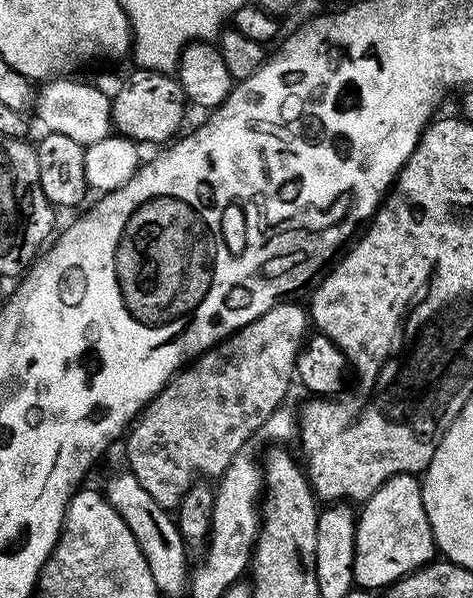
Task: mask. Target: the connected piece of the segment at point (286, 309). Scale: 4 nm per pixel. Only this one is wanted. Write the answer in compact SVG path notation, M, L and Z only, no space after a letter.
M285 299L279 305L270 307L270 311L258 315L258 319L246 323L241 329L236 330L229 337L225 337L223 341L216 342L212 348L207 349L199 357L189 361L180 372L170 378L166 383L166 387L162 387L159 395L132 422L130 428L127 430L126 440L123 442L123 445L125 444L124 453L128 456L127 468L138 479L138 483L142 483L142 487L146 487L146 491L150 491L150 499L154 499L154 503L158 503L163 509L169 511L175 510L180 504L182 495L186 495L186 491L192 485L197 484L198 479L218 479L224 474L226 467L230 467L230 459L234 459L234 455L238 455L241 449L245 448L251 442L248 441L251 437L255 438L259 434L262 423L266 423L266 419L270 419L270 415L275 409L281 408L285 404L284 396L287 395L288 388L294 385L296 360L309 333L309 310L305 306L303 309L302 306L295 305L292 299Z

